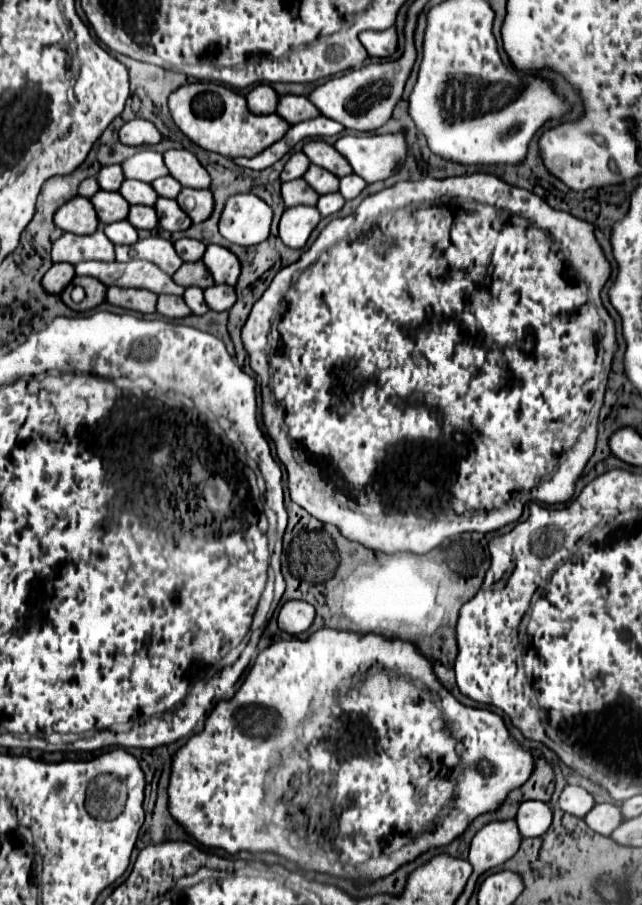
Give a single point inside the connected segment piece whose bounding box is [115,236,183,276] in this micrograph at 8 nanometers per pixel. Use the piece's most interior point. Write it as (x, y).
(155, 249)

